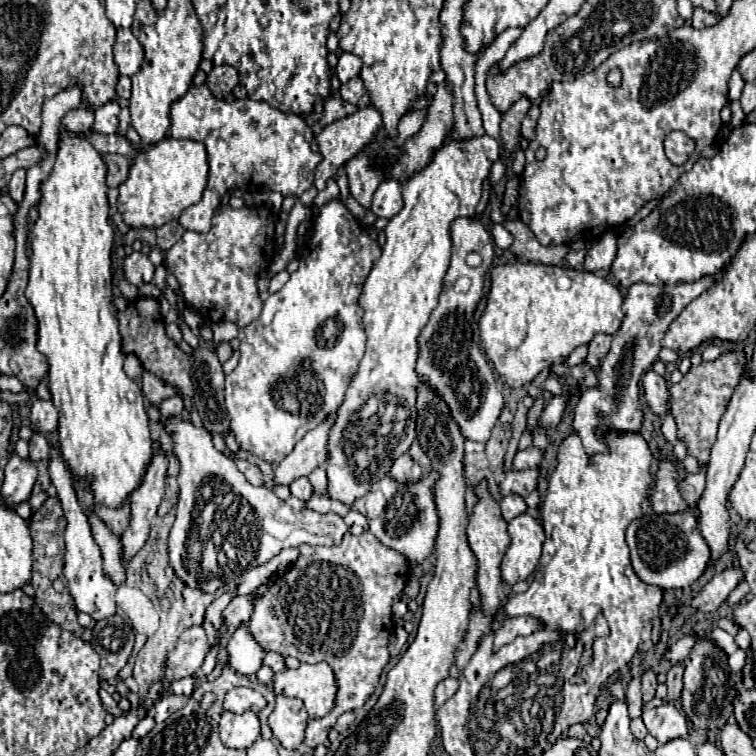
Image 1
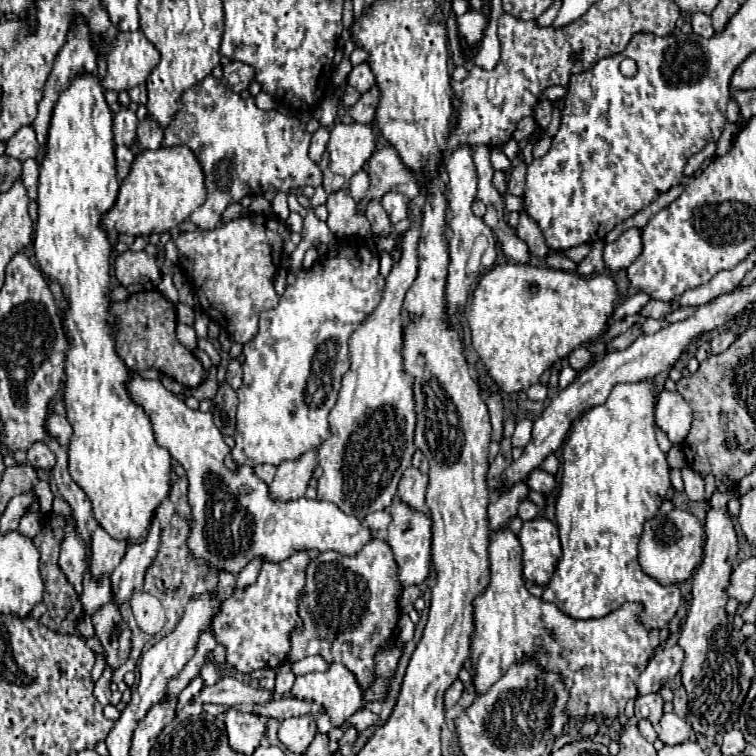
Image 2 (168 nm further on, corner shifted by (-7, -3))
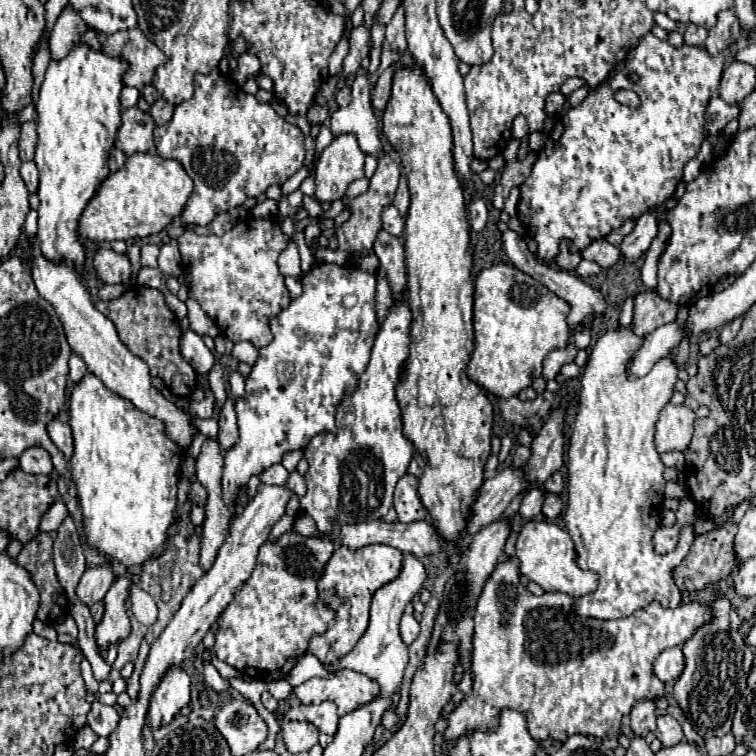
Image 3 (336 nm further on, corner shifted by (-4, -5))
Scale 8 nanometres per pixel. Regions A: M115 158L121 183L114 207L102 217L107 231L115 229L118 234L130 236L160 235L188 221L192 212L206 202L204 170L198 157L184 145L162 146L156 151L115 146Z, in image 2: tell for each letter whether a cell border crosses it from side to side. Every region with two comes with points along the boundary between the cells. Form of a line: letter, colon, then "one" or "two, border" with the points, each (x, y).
A: two, border (136, 151), (127, 175), (121, 182)

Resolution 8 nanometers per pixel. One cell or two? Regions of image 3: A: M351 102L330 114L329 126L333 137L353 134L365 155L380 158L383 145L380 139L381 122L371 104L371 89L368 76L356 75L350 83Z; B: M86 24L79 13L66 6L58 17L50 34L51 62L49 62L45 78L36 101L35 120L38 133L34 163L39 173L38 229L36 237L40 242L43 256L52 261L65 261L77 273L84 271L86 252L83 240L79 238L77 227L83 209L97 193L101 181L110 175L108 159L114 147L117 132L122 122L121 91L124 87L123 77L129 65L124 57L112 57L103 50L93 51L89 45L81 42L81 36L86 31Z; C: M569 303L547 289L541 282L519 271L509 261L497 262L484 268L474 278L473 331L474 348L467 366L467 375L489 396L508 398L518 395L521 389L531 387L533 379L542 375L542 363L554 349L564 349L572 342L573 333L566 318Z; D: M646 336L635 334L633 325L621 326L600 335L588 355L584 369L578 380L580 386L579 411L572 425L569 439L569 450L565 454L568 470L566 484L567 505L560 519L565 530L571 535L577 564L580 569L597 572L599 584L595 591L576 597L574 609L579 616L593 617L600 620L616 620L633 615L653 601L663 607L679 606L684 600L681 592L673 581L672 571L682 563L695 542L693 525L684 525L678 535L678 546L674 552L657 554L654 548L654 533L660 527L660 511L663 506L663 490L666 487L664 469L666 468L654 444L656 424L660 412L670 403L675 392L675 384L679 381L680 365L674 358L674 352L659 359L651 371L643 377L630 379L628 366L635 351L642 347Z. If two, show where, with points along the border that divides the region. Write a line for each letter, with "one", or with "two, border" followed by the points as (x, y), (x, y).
A: one
B: two, border (80, 42), (77, 42), (61, 58), (52, 60)
C: one
D: one

